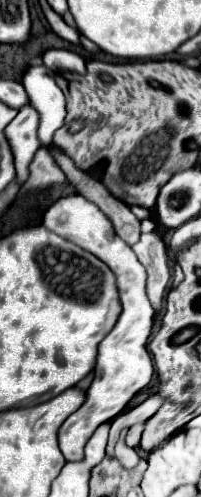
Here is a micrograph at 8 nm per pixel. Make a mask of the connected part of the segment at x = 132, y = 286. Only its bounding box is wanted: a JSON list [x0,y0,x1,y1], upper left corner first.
[41,194,155,460]

